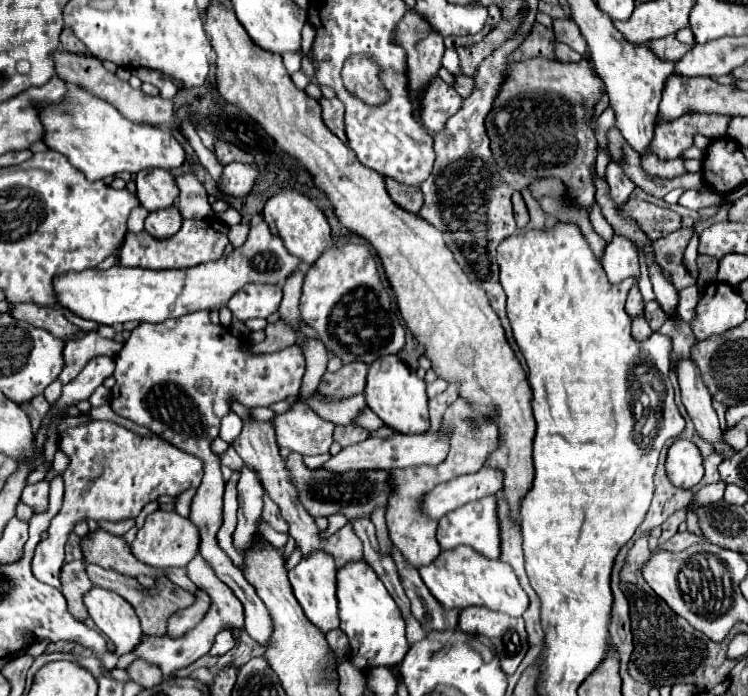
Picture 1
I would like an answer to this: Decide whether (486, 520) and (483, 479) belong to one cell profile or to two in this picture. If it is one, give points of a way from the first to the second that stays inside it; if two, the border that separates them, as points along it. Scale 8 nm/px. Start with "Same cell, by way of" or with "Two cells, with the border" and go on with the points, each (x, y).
Two cells, with the border (437, 521), (448, 514), (448, 512), (464, 504), (481, 500), (486, 496), (496, 496)

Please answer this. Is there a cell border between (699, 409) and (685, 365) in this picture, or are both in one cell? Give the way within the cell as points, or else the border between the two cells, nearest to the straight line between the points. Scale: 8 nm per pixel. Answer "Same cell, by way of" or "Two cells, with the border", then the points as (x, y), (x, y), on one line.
Same cell, by way of (689, 387)

